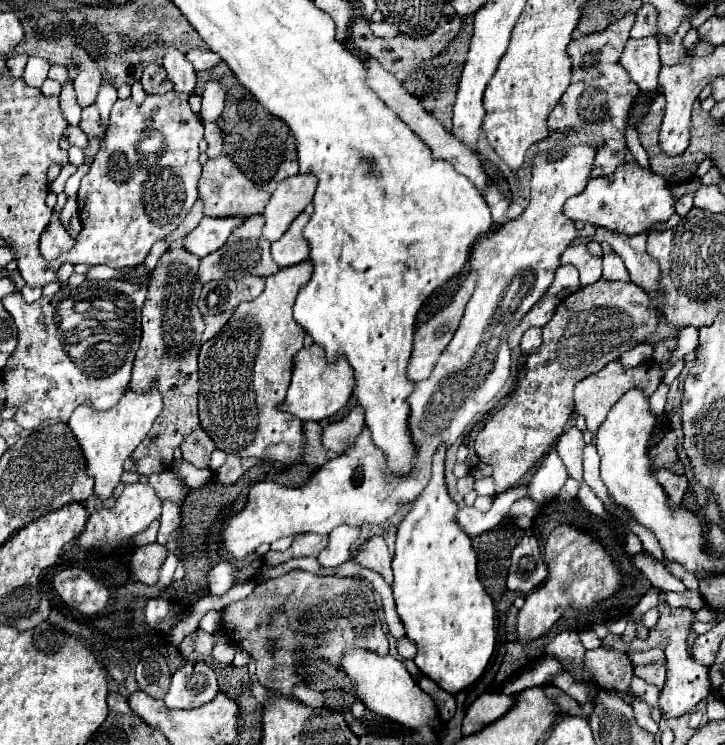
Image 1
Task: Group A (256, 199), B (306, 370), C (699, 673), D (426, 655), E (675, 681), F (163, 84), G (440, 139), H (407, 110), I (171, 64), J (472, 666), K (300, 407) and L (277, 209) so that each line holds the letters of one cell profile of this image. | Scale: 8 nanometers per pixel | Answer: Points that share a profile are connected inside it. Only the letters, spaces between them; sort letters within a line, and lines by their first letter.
A
B K
C E
D J
F
G H
I
L

